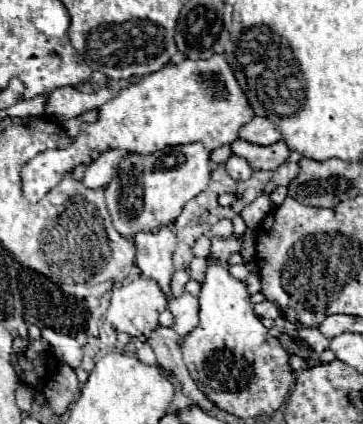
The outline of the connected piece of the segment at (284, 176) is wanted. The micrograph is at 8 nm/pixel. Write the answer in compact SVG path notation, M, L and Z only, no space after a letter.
M287 162L287 164L279 166L279 168L275 170L275 176L271 178L271 182L265 186L265 192L271 192L271 190L275 190L275 188L281 186L281 184L289 184L289 182L293 182L293 180L297 178L299 170L301 170L301 168L299 168L297 162Z

